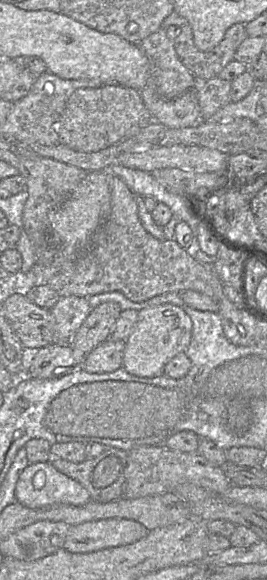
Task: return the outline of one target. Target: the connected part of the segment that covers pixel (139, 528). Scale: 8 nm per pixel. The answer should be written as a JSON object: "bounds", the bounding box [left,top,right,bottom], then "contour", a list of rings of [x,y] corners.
{"bounds":[63,518,148,553],"contour":[[[107,518],[71,525],[63,548],[88,553],[134,543],[148,534],[141,523],[127,518]]]}

